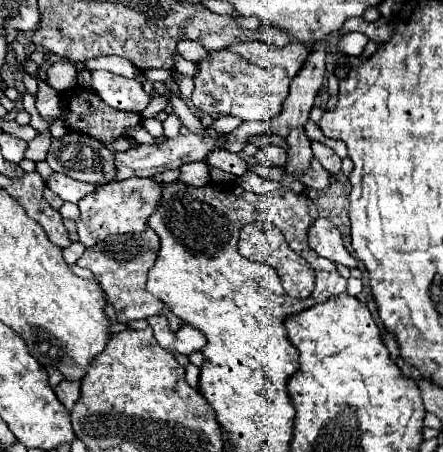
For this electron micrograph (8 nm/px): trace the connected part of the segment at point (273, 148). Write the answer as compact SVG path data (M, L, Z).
M273 143L259 149L259 153L255 157L261 165L271 165L271 167L285 167L285 163L287 163L285 149L281 149L279 145L273 145Z

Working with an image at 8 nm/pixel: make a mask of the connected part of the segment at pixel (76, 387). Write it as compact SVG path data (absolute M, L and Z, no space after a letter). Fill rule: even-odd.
M63 379L63 381L55 387L55 395L57 395L57 399L67 407L67 411L73 409L75 401L79 399L79 391L81 391L81 383L79 383L79 381L67 381L67 379Z

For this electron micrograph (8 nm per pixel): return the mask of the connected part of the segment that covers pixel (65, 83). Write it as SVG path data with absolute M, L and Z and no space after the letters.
M59 59L49 67L47 83L57 91L65 91L65 89L71 89L75 85L77 75L79 75L79 69L77 69L77 65L73 61Z

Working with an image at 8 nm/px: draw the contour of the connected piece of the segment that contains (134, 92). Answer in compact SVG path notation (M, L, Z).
M91 71L93 83L91 89L111 107L119 111L137 111L141 113L149 101L151 95L143 91L143 85L135 79L125 79L119 75L113 75L109 71Z

